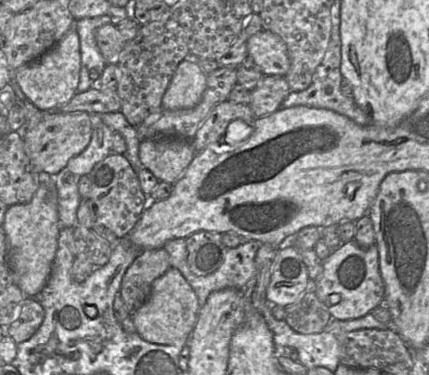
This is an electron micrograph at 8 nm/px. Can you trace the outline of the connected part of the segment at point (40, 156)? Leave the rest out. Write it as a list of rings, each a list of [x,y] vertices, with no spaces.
[[[47,112],[33,128],[23,128],[25,151],[34,167],[47,175],[55,176],[89,144],[92,135],[90,114],[86,112]]]

